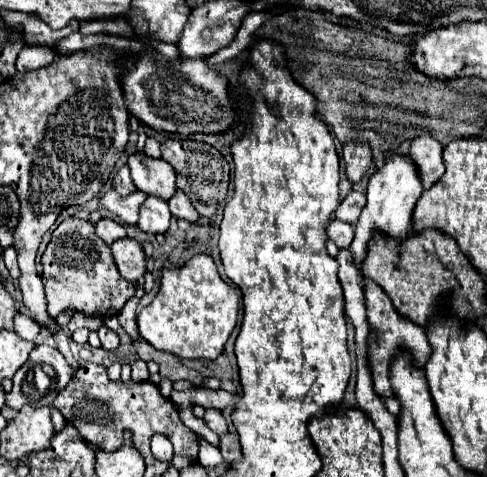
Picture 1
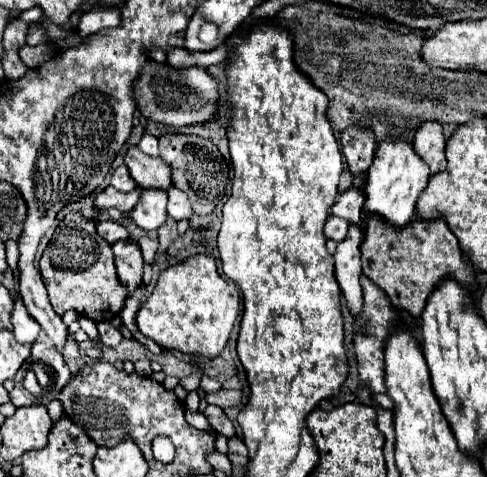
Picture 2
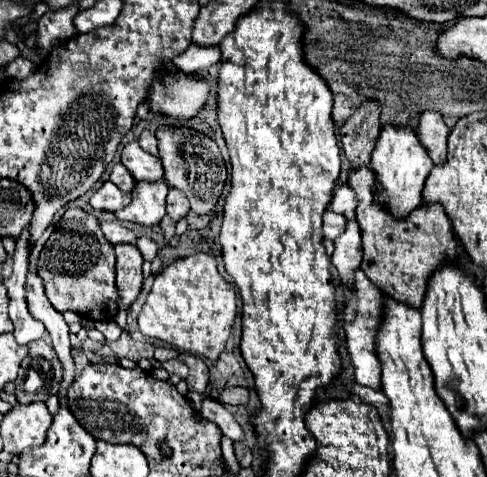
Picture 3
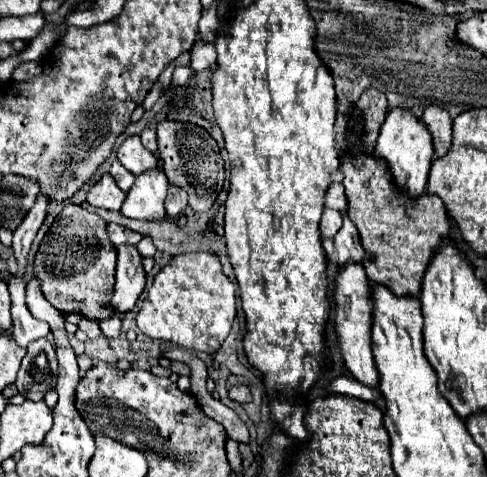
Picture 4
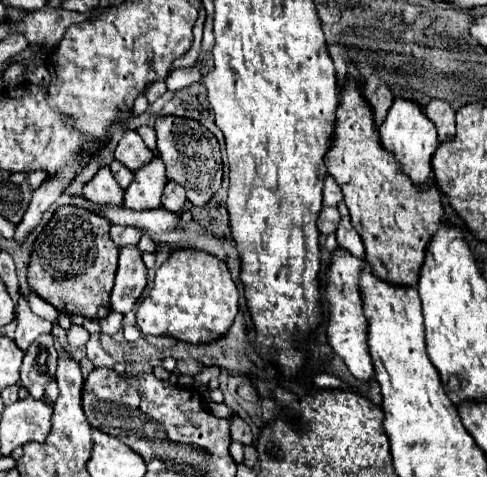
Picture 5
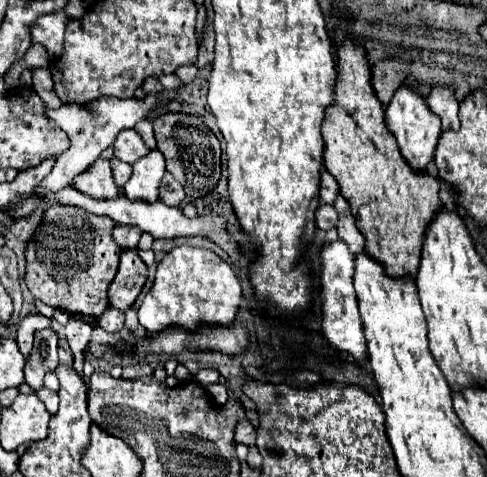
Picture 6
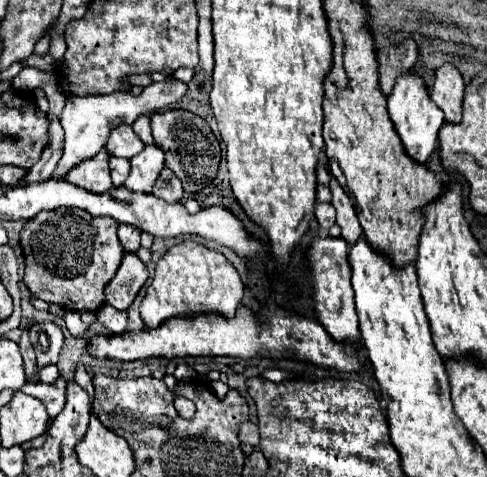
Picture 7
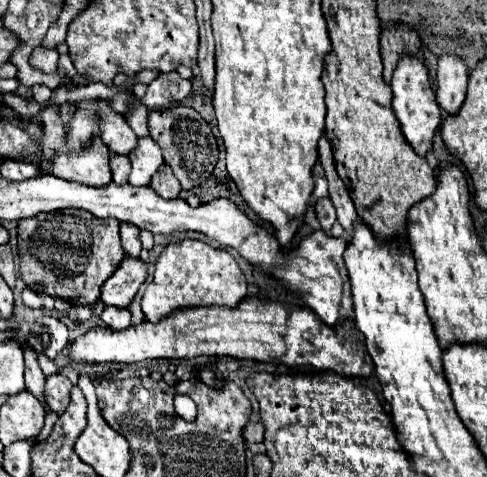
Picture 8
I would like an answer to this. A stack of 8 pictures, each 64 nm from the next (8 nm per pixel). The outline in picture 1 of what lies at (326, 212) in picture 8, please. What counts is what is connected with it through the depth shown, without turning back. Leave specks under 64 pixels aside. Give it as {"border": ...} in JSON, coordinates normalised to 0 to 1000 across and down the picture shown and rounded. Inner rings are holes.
{"border":[[[682,461],[674,474],[674,499],[702,524],[715,520],[727,495],[727,478],[719,470],[698,470],[694,461]]]}

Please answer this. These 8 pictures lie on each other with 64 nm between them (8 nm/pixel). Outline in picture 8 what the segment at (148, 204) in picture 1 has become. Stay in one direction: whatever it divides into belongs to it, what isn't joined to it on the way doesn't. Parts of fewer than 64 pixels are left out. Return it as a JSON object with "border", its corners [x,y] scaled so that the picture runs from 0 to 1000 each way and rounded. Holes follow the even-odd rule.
{"border":[[[287,289],[279,319],[267,319],[271,365],[263,369],[263,386],[271,390],[304,390],[320,356],[337,344],[333,314],[312,289]]]}

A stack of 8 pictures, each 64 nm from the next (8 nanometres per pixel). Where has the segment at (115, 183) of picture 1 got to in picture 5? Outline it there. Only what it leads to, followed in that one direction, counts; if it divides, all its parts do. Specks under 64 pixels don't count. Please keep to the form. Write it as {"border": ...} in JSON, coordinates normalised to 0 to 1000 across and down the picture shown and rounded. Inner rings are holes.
{"border":[[[234,335],[234,340],[226,344],[226,356],[230,356],[238,382],[246,386],[246,394],[255,394],[255,398],[259,398],[259,394],[267,390],[267,382],[275,377],[275,361],[267,361],[263,352],[255,352],[255,344],[246,344],[242,335]]]}

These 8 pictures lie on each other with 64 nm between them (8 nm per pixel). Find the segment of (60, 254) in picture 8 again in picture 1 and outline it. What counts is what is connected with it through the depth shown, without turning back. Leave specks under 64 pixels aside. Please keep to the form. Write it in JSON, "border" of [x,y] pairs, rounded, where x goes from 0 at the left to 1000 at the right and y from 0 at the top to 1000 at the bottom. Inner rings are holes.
{"border":[[[136,457],[107,486],[107,503],[86,532],[86,587],[99,658],[107,667],[115,667],[127,650],[152,650],[201,667],[238,662],[283,604],[283,595],[246,579],[226,516],[197,495],[193,474],[160,457]]]}

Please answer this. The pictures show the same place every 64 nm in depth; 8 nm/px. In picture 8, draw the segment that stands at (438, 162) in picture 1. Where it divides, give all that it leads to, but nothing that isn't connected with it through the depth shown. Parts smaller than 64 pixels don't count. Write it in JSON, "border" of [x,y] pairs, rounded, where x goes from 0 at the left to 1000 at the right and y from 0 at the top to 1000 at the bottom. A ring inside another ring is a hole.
{"border":[[[908,117],[895,151],[895,214],[916,239],[940,239],[957,205],[961,151],[957,134],[936,117]]]}

